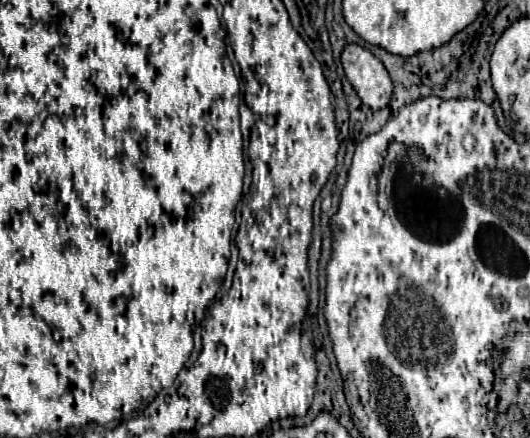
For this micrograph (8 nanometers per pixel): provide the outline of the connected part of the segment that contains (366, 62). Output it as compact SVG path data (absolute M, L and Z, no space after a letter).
M347 44L341 54L341 62L347 80L365 106L381 110L389 104L393 82L379 58L357 44Z

